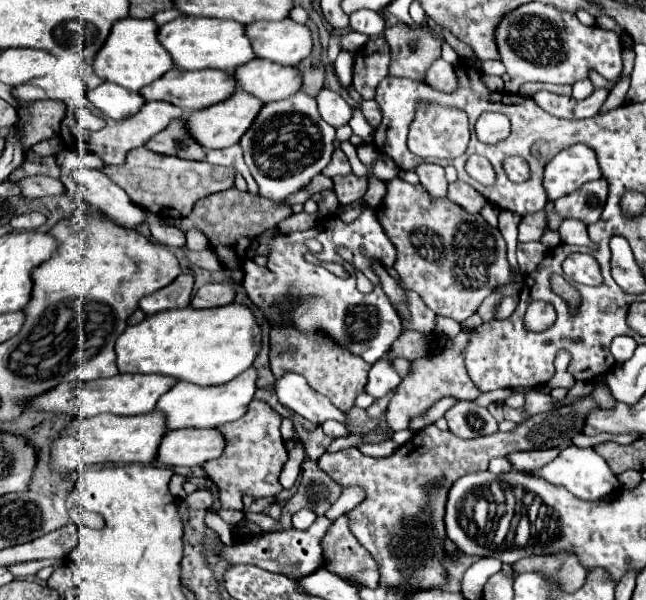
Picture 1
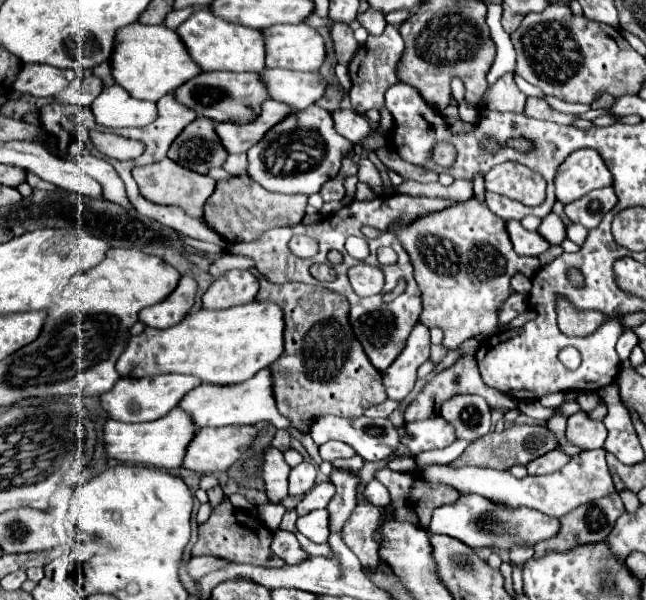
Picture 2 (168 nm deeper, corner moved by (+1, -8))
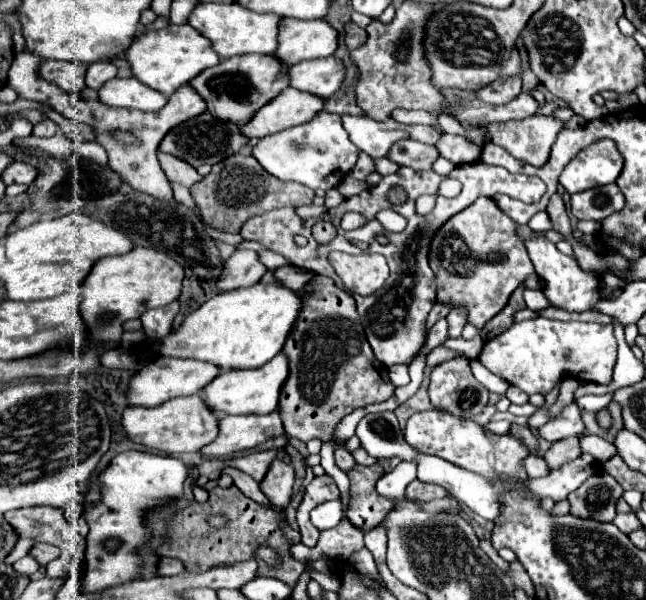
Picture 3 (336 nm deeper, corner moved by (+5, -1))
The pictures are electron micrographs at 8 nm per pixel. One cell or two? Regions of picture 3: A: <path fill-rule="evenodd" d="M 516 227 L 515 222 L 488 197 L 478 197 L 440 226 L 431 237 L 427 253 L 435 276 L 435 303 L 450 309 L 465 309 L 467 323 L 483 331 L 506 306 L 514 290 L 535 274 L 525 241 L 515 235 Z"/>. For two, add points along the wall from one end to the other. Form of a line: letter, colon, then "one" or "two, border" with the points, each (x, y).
A: one

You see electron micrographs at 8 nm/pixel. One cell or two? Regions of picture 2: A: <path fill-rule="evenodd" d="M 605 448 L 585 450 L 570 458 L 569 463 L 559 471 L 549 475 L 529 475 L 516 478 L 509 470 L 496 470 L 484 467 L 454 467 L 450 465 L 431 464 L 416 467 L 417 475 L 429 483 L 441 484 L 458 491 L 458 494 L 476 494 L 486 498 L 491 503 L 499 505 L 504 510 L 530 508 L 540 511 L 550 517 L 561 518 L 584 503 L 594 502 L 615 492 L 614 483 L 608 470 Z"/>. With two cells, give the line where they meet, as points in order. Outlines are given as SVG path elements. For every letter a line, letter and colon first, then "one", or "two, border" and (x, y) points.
A: one

